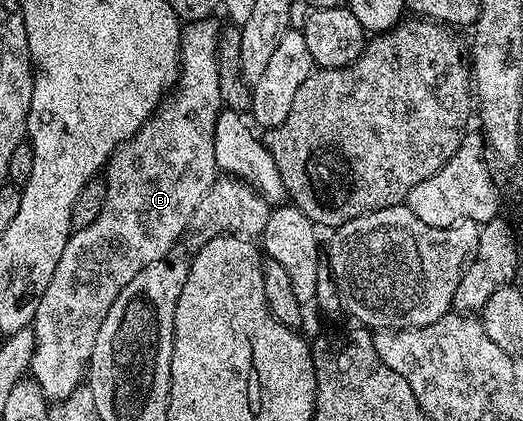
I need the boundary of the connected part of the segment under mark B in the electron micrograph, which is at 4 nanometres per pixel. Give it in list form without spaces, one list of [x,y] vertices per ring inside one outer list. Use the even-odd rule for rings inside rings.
[[[205,17],[189,22],[183,28],[178,79],[174,88],[165,94],[162,104],[144,123],[144,127],[140,127],[132,139],[115,147],[104,170],[104,208],[100,215],[96,215],[96,223],[71,232],[64,247],[64,255],[60,255],[60,263],[56,263],[52,283],[48,283],[48,291],[44,291],[32,322],[34,354],[30,373],[34,381],[40,383],[40,391],[46,396],[47,402],[63,401],[83,384],[92,347],[96,347],[96,334],[100,332],[100,323],[104,323],[104,315],[108,315],[108,307],[116,303],[116,295],[120,295],[120,291],[124,291],[124,287],[128,287],[128,283],[132,283],[132,279],[136,279],[136,275],[140,275],[148,263],[165,261],[171,256],[173,249],[170,248],[183,240],[190,226],[196,203],[208,195],[208,187],[212,187],[212,183],[220,176],[214,136],[218,114],[224,106],[220,95],[218,66],[220,25],[216,22],[214,17]]]

